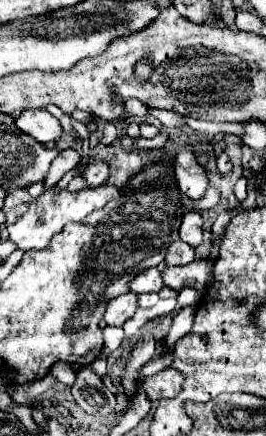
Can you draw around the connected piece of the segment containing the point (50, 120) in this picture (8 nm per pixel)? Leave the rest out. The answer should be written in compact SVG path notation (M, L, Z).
M36 109L36 111L24 111L16 117L16 127L36 139L38 143L48 143L54 141L56 137L62 135L60 121L52 117L46 109Z

